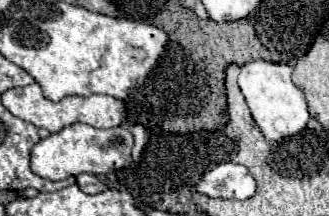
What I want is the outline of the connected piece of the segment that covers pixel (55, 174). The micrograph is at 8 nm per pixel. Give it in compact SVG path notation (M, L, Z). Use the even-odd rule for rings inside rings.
M75 122L71 126L65 126L61 132L39 140L39 144L31 152L31 170L49 180L65 180L67 176L79 176L83 172L107 174L127 168L131 164L131 150L133 134L125 126L97 130L89 124Z

